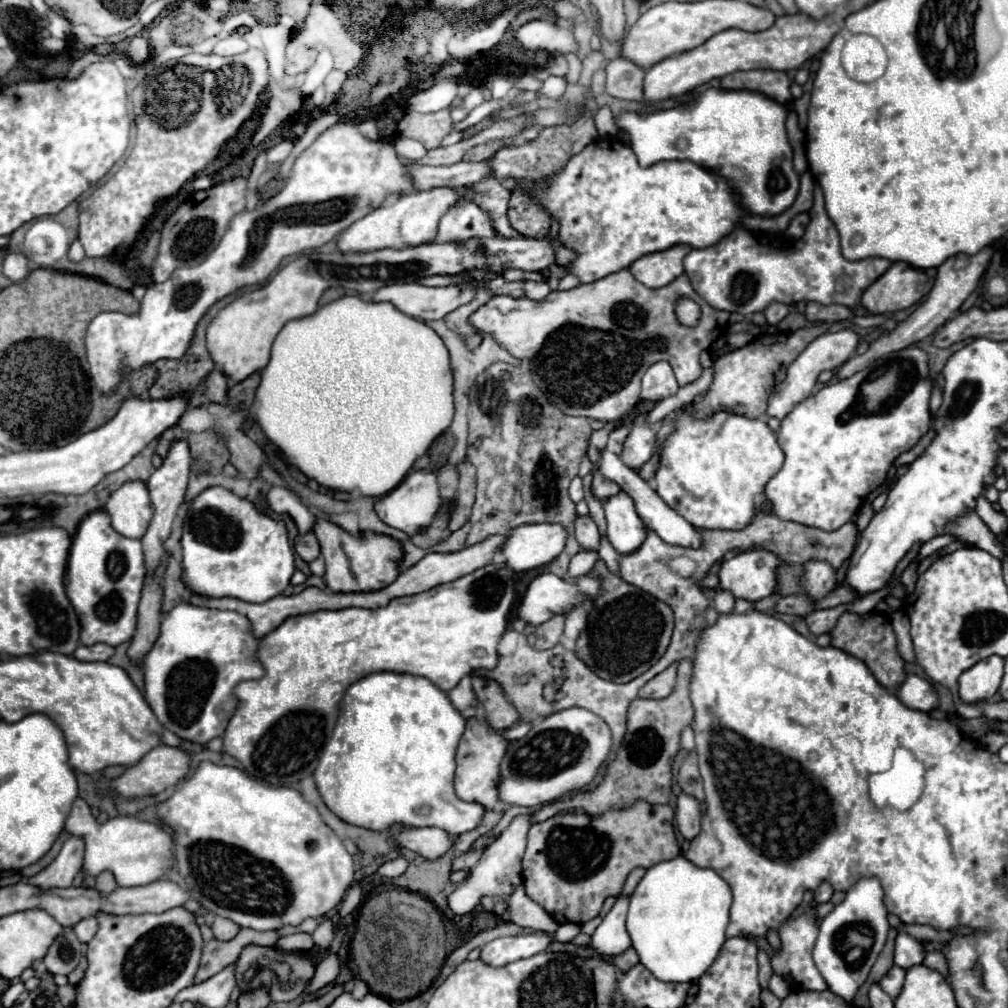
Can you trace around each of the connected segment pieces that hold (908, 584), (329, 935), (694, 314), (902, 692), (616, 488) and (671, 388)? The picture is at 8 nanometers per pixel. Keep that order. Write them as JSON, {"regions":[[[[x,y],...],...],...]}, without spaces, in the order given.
{"regions":[[[[911,563],[911,565],[903,571],[903,575],[901,575],[901,583],[905,585],[907,593],[911,593],[913,587],[915,587],[915,581],[917,581],[917,577],[915,577],[915,569],[917,569],[917,563]]],[[[327,919],[327,921],[321,921],[321,925],[315,929],[315,933],[313,933],[313,941],[315,941],[315,945],[317,947],[321,947],[321,949],[329,949],[329,945],[331,945],[331,941],[333,941],[333,923],[331,923],[331,919]]],[[[679,299],[677,301],[677,319],[683,325],[695,325],[699,319],[699,305],[691,299]]],[[[909,675],[905,679],[905,683],[897,691],[897,697],[909,709],[915,709],[915,711],[929,713],[931,709],[939,709],[939,697],[935,687],[917,675]]],[[[595,471],[595,473],[593,473],[593,481],[591,481],[591,493],[593,493],[593,497],[597,497],[599,501],[607,501],[607,499],[611,499],[611,497],[617,497],[619,493],[625,493],[625,489],[623,489],[617,481],[613,481],[613,479],[605,477],[603,473]]],[[[657,361],[643,375],[641,399],[649,399],[649,401],[665,399],[665,397],[677,393],[677,389],[679,389],[679,385],[675,381],[671,365],[667,361]]]]}

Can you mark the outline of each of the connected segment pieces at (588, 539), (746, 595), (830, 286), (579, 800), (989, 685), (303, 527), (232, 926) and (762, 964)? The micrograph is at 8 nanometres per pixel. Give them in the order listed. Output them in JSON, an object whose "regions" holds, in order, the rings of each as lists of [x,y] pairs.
{"regions":[[[[577,521],[575,523],[575,539],[579,541],[581,549],[597,551],[599,549],[599,531],[593,521]]],[[[743,551],[725,559],[719,569],[719,589],[731,591],[735,599],[759,601],[775,589],[775,567],[779,565],[773,553]]],[[[819,187],[815,189],[815,203],[809,213],[811,221],[805,229],[805,235],[795,243],[767,239],[739,227],[717,245],[691,249],[683,265],[693,289],[711,307],[729,313],[737,311],[741,315],[765,311],[765,307],[775,301],[785,305],[815,301],[823,305],[839,303],[851,309],[857,307],[861,293],[889,269],[891,261],[879,257],[847,261],[841,255],[839,235],[825,211],[823,193]]],[[[683,659],[677,667],[677,683],[665,699],[635,699],[629,707],[629,721],[625,741],[619,747],[617,759],[609,765],[603,783],[587,793],[577,793],[571,799],[555,801],[531,815],[531,823],[541,823],[565,809],[583,809],[591,817],[601,817],[611,809],[627,809],[637,801],[651,805],[667,805],[673,785],[673,759],[679,753],[681,729],[693,723],[693,705],[689,699],[689,683],[693,675],[693,661]]],[[[989,657],[979,661],[959,677],[959,697],[965,703],[977,703],[991,699],[1003,679],[1003,659]]],[[[271,487],[267,497],[265,497],[265,501],[267,501],[267,507],[273,513],[277,513],[277,515],[289,515],[295,521],[299,533],[311,531],[315,515],[299,501],[297,495],[293,495],[285,487]]],[[[215,917],[211,929],[213,929],[213,933],[215,933],[215,939],[219,939],[219,941],[229,941],[229,939],[233,939],[233,937],[239,933],[241,927],[239,927],[237,923],[225,919],[225,917]]],[[[759,951],[759,985],[761,985],[761,989],[767,989],[771,975],[773,975],[773,971],[771,971],[771,963],[769,963],[769,955],[765,951]]]]}

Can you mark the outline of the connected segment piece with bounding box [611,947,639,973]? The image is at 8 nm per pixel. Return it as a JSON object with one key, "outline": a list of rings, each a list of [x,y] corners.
{"outline":[[[629,947],[625,953],[621,953],[621,955],[613,957],[613,959],[611,959],[611,963],[613,963],[617,969],[621,969],[621,971],[625,973],[625,971],[629,971],[631,967],[635,967],[635,965],[639,963],[639,957],[637,957],[635,949],[633,949],[633,947]]]}

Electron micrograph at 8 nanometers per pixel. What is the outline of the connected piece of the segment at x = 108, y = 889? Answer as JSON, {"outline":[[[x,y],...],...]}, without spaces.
{"outline":[[[101,873],[101,877],[97,877],[97,885],[95,889],[101,893],[101,895],[109,895],[117,889],[117,883],[113,881],[113,875],[111,873]]]}

